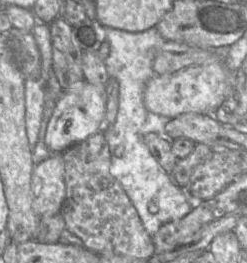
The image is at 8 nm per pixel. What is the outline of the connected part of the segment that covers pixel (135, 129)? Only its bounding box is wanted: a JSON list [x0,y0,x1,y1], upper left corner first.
[100,26,193,237]

